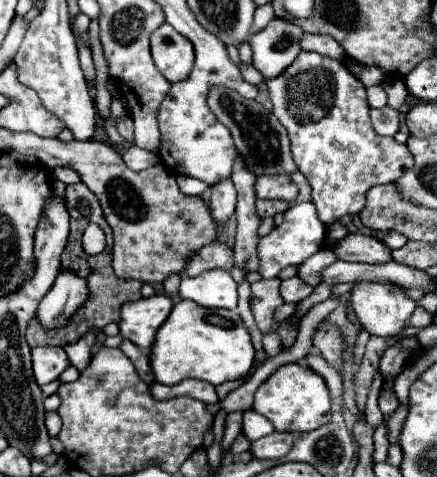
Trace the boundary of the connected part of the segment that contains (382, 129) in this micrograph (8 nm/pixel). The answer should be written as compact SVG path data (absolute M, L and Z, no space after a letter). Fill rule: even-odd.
M389 106L381 109L371 109L370 118L373 129L379 135L395 135L397 129L399 129L399 113Z

